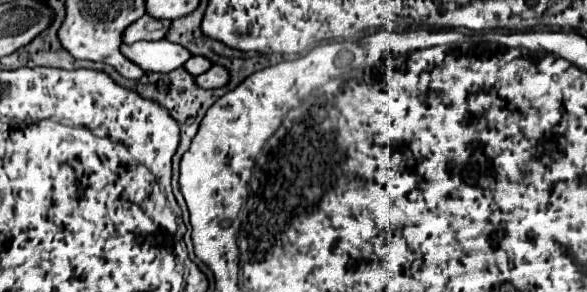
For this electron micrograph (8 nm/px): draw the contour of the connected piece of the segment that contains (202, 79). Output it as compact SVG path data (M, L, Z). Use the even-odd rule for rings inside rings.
M211 66L207 72L199 74L195 78L195 82L201 88L223 88L229 82L229 70L221 68L221 66Z

